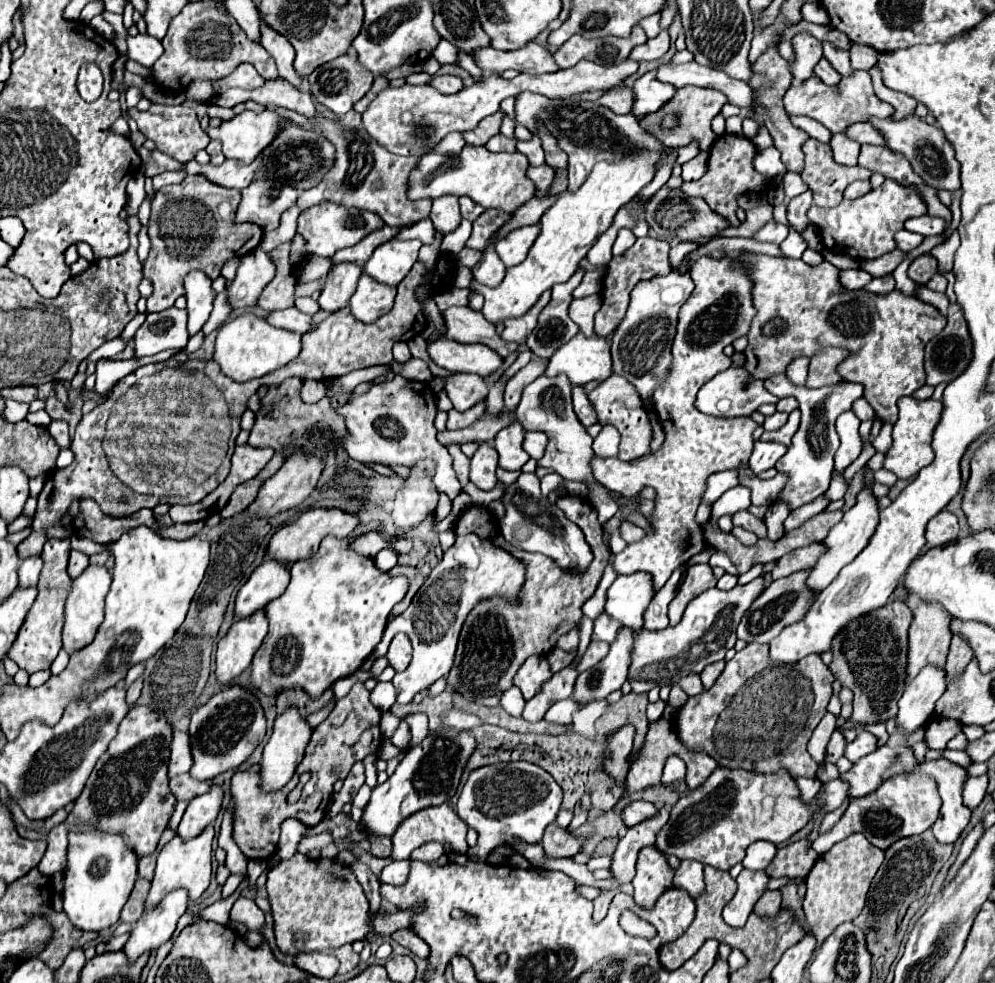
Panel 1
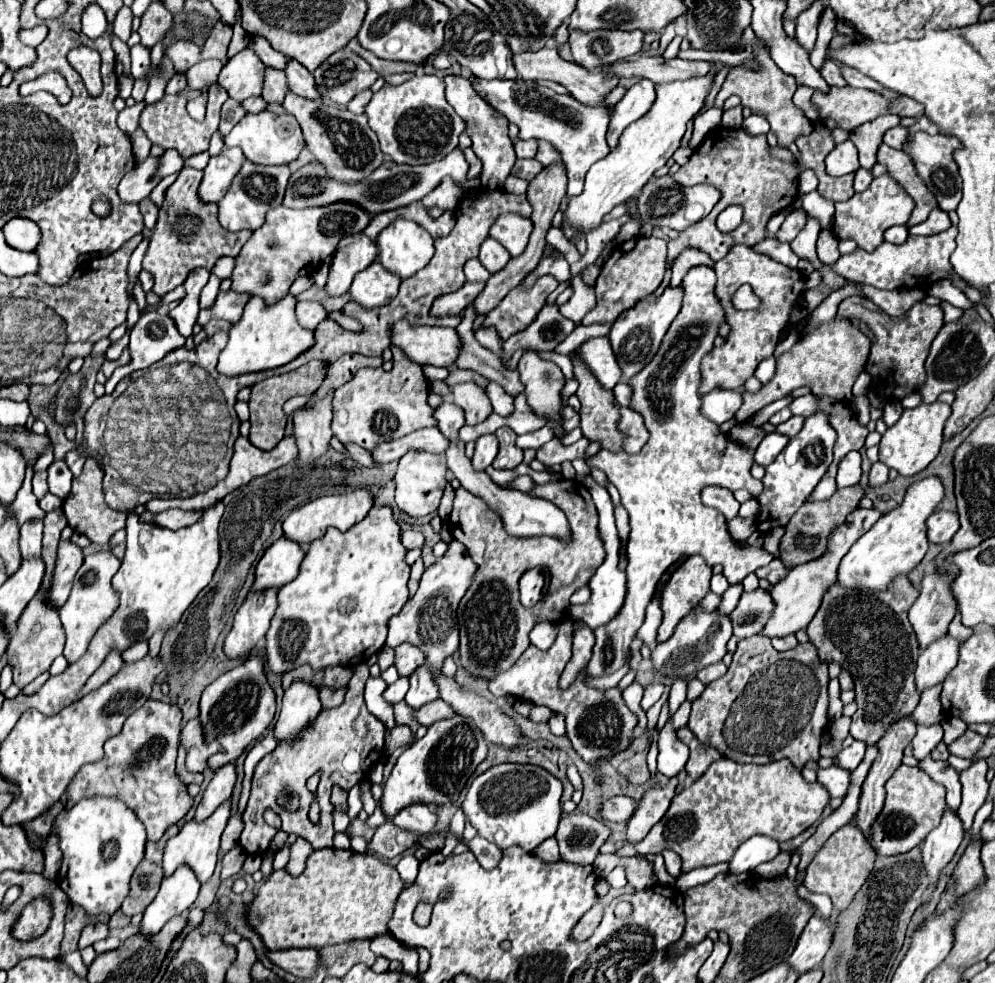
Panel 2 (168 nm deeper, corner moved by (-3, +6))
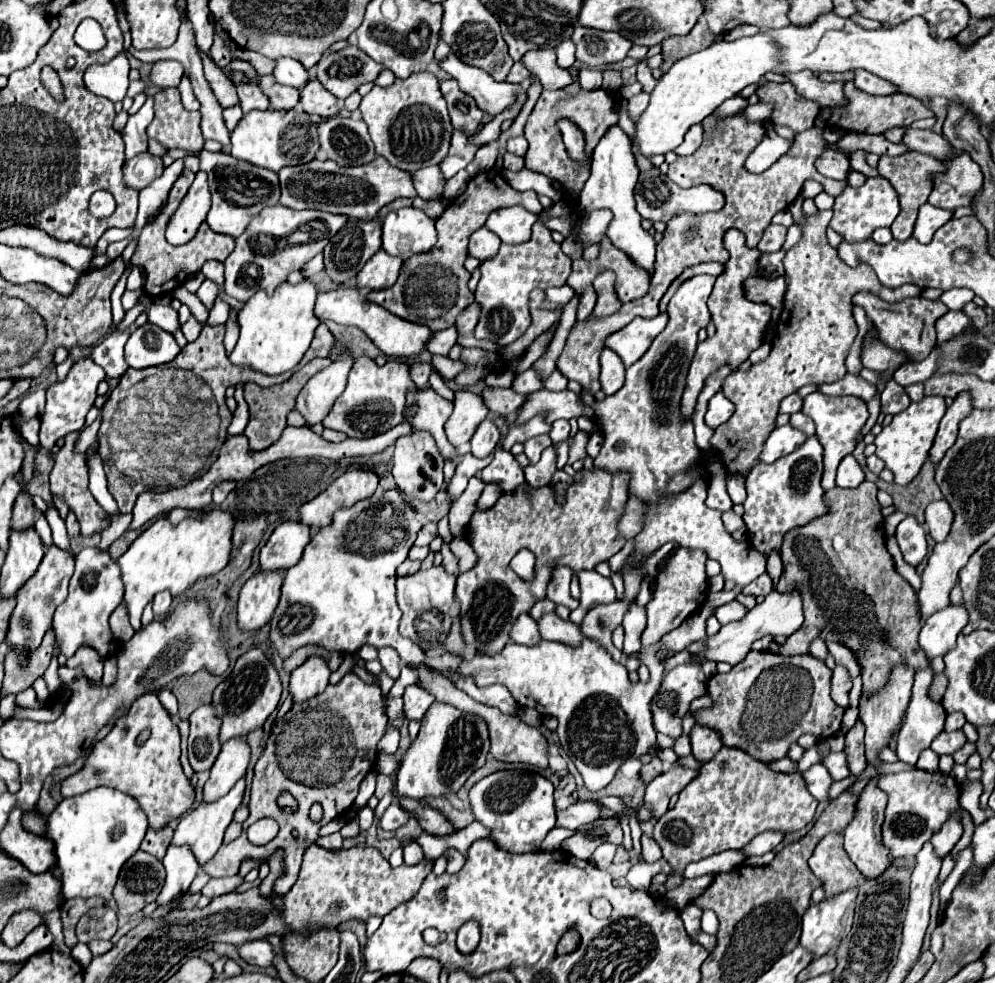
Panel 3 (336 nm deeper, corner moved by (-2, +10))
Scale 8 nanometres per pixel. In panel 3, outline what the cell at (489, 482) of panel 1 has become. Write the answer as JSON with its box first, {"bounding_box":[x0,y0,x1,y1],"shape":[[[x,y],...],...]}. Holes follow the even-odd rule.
{"bounding_box":[470,418,500,458],"shape":[[[486,418],[486,420],[478,426],[476,434],[474,434],[472,440],[470,440],[472,454],[474,454],[476,458],[486,458],[486,456],[496,448],[498,442],[500,442],[500,432],[498,432],[498,428],[494,426],[494,422],[492,422],[490,418]]]}

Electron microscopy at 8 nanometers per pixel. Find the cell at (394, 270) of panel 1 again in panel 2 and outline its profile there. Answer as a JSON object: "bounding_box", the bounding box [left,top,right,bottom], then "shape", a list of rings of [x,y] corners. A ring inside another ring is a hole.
{"bounding_box":[377,218,435,278],"shape":[[[409,218],[393,220],[377,236],[377,244],[381,248],[379,262],[401,278],[413,276],[417,270],[427,266],[435,254],[431,234]]]}

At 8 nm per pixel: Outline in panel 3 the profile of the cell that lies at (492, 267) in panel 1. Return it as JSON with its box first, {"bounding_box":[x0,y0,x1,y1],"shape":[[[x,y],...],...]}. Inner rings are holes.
{"bounding_box":[468,228,500,262],"shape":[[[480,228],[470,236],[468,252],[470,252],[470,256],[478,258],[480,262],[496,256],[498,248],[500,248],[500,238],[494,232],[488,232],[488,228]]]}

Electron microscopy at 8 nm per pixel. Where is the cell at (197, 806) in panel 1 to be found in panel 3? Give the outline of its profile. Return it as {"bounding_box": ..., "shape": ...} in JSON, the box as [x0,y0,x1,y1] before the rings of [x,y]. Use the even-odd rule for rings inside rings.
{"bounding_box":[204,738,250,802],"shape":[[[246,738],[228,740],[222,746],[222,750],[210,770],[208,782],[204,784],[204,800],[206,802],[218,800],[236,784],[236,780],[244,778],[248,760],[250,760],[250,748],[246,744]]]}

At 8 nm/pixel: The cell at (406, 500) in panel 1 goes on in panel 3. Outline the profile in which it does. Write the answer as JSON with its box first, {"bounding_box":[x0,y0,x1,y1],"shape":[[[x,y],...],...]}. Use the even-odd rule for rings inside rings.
{"bounding_box":[392,432,444,502],"shape":[[[412,432],[410,436],[402,436],[396,440],[396,450],[394,450],[394,458],[392,458],[394,466],[392,466],[392,476],[398,484],[398,490],[406,496],[430,502],[444,486],[444,478],[442,478],[442,466],[444,466],[444,458],[440,456],[432,436],[428,432]]]}

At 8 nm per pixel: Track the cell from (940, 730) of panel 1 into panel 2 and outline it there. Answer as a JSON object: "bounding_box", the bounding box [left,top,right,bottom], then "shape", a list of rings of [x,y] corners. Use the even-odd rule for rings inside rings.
{"bounding_box":[911,724,943,760],"shape":[[[933,724],[933,726],[917,726],[917,734],[911,742],[913,746],[913,756],[917,760],[923,760],[925,756],[929,756],[929,752],[943,740],[943,728],[941,724]]]}

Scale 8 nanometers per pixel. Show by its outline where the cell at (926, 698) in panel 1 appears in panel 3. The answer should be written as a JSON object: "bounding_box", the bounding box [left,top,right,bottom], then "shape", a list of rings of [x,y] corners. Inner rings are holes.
{"bounding_box":[920,606,968,660],"shape":[[[946,606],[944,610],[932,614],[920,630],[920,646],[928,660],[944,656],[956,646],[956,636],[968,622],[968,612],[964,606]]]}

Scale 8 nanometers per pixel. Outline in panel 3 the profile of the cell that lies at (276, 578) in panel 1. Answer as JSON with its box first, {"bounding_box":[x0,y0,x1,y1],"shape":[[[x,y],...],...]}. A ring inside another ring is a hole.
{"bounding_box":[260,522,310,572],"shape":[[[282,522],[260,550],[260,570],[274,572],[292,568],[300,560],[308,542],[310,528],[300,522]]]}

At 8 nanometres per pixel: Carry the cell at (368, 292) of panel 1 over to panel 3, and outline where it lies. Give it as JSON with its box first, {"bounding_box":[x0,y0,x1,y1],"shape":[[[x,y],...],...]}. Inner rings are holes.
{"bounding_box":[358,250,402,290],"shape":[[[384,250],[376,252],[366,266],[358,274],[358,288],[360,290],[384,290],[398,280],[402,268],[402,260],[398,256],[390,256]]]}

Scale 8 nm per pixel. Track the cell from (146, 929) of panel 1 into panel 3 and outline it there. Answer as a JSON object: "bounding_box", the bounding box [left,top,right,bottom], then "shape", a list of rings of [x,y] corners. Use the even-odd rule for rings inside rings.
{"bounding_box":[156,846,198,906],"shape":[[[170,846],[164,856],[164,868],[166,868],[166,884],[156,898],[158,906],[168,906],[174,898],[182,896],[192,880],[196,878],[198,862],[188,846]]]}

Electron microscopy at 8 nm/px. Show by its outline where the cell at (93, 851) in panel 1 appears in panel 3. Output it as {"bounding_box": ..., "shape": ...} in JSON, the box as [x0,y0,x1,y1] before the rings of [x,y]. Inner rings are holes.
{"bounding_box":[46,786,146,900],"shape":[[[100,786],[80,796],[64,798],[48,816],[46,826],[46,834],[54,842],[58,868],[62,870],[64,898],[100,896],[110,900],[120,868],[138,852],[146,828],[146,814],[138,802],[116,788]]]}

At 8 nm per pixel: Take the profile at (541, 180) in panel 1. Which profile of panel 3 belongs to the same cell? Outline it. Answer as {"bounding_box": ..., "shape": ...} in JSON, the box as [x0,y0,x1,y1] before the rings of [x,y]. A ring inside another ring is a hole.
{"bounding_box":[504,152,524,172],"shape":[[[506,152],[504,154],[504,168],[510,170],[510,172],[520,172],[524,168],[524,160],[520,156],[516,156],[516,154]]]}

